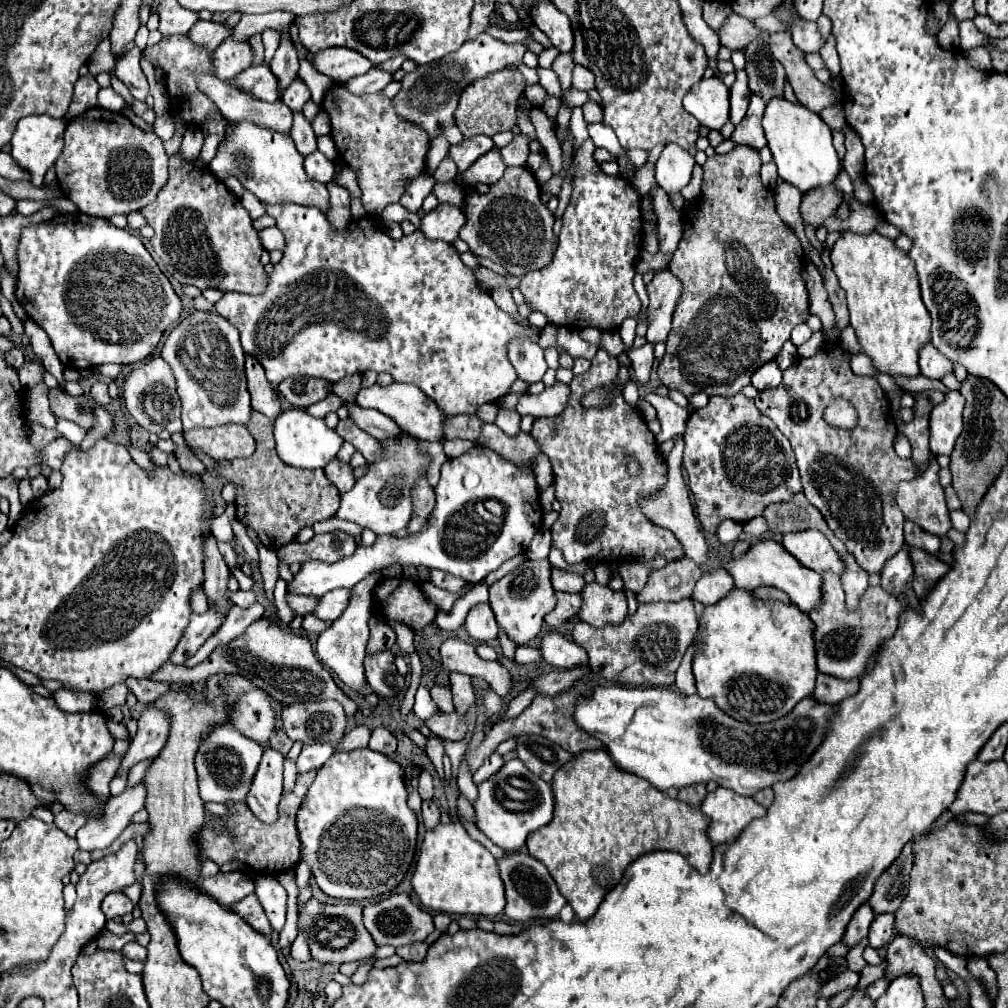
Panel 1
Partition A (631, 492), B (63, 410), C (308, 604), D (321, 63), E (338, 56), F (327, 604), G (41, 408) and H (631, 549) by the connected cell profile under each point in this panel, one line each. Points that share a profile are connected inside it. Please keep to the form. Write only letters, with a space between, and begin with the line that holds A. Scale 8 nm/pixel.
A H
B
C
D E
F
G

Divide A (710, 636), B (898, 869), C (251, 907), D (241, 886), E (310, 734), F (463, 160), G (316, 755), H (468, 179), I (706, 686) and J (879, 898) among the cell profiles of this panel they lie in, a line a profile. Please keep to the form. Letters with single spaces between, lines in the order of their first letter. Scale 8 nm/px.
A I
B J
C
D
E
F
G
H

